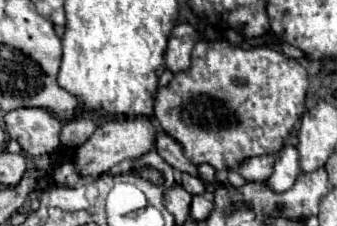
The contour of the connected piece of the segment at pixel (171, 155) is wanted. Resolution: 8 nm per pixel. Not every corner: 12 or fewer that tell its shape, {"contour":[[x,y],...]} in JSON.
{"contour":[[158,128],[156,150],[172,168],[200,178],[174,138]]}

